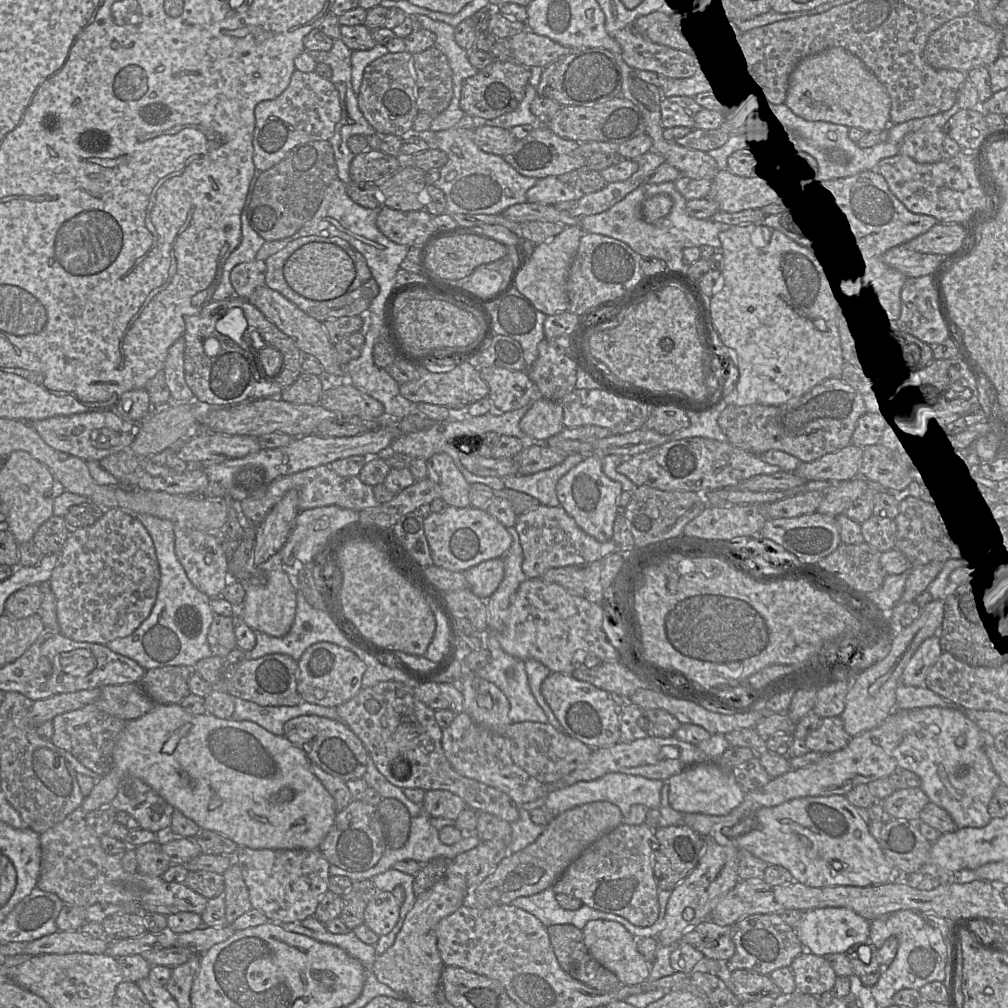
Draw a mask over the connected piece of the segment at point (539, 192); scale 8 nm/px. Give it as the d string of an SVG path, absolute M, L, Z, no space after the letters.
M555 176L538 179L535 186L526 192L531 203L555 205L569 200L578 200L578 191L558 180Z

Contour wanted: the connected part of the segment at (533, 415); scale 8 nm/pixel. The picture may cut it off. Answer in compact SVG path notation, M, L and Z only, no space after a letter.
M548 399L535 401L519 423L528 441L546 441L562 431L563 407Z

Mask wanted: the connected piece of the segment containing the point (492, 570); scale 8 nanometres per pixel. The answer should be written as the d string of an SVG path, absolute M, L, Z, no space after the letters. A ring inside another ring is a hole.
M501 558L483 561L463 572L469 589L480 599L488 600L504 578Z

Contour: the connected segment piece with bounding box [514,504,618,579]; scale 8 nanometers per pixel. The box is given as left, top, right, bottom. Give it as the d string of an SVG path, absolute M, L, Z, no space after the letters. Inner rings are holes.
M540 504L518 515L514 526L522 546L522 571L527 579L540 578L551 568L589 564L618 551L613 539L599 542L584 532L562 506Z

